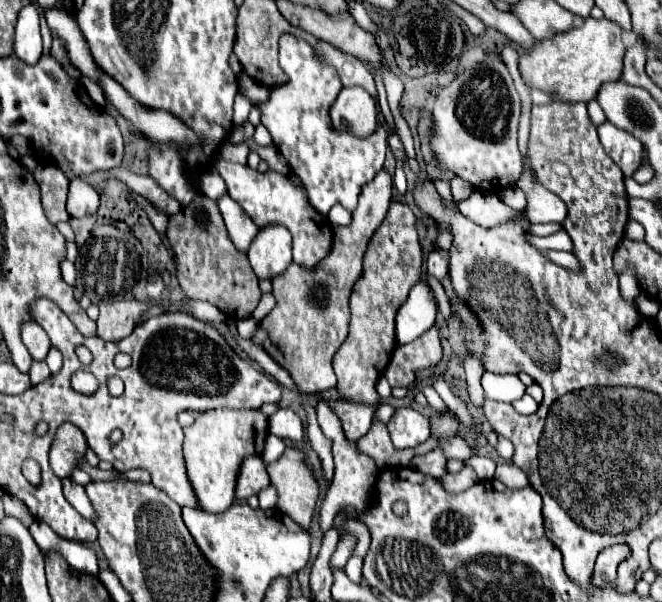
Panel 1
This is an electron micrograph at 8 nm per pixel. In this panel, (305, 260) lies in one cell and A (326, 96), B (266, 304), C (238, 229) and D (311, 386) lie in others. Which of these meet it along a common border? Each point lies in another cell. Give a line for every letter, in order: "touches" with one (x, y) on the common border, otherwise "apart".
A: touches (312, 204)
B: apart
C: touches (243, 210)
D: touches (321, 259)

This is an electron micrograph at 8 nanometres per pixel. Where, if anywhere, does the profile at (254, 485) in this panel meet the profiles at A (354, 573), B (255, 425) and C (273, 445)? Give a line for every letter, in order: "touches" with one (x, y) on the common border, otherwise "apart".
A: apart
B: touches (237, 472)
C: touches (262, 462)

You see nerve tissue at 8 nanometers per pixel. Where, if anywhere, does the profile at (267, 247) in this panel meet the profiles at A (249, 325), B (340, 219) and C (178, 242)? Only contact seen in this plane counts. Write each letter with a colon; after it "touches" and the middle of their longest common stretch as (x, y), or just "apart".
A: apart
B: apart
C: touches (251, 267)

